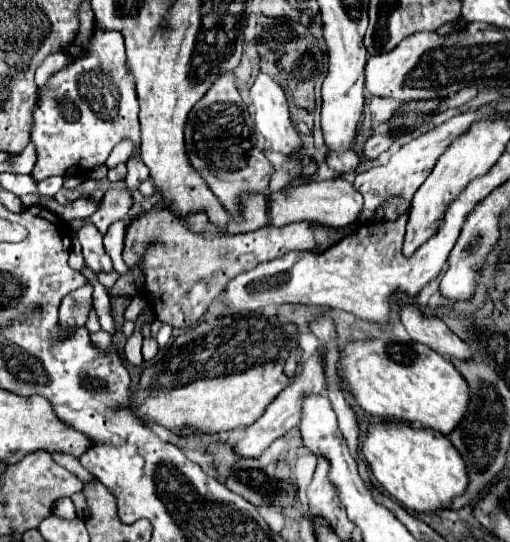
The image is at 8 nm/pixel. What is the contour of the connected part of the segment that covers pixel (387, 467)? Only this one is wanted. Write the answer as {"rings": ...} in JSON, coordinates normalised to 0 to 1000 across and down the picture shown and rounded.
{"rings":[[[778,775],[724,779],[704,830],[735,886],[767,911],[767,919],[814,945],[861,945],[876,937],[888,915],[912,908],[920,889],[912,852],[900,834],[876,804],[845,790],[814,790],[810,782]]]}

